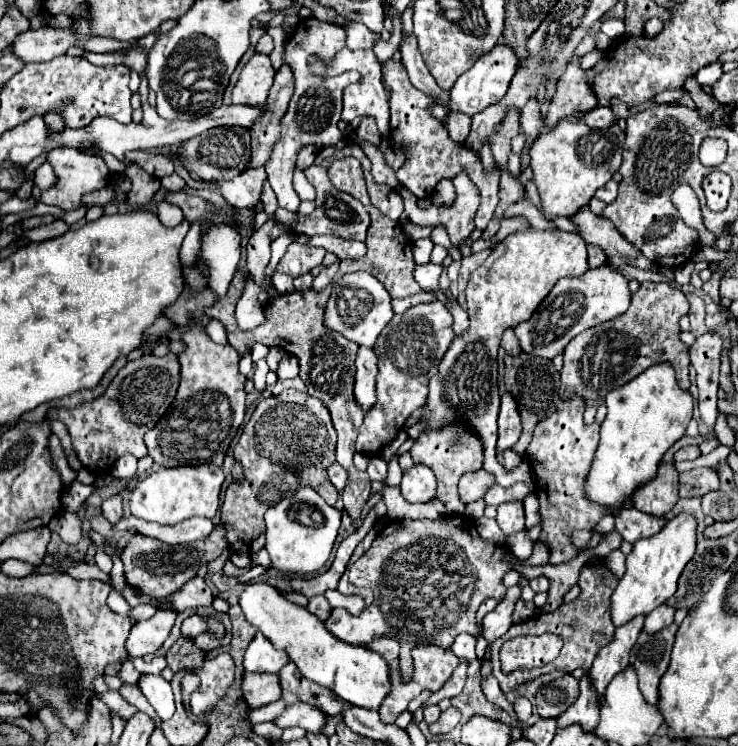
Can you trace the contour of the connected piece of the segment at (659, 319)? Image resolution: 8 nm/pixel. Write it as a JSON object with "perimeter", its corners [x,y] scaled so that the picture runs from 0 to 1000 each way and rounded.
{"perimeter":[[[869,378],[866,389],[855,397],[855,410],[847,421],[793,442],[768,461],[763,475],[766,488],[760,493],[760,536],[771,536],[774,528],[782,528],[793,539],[817,539],[822,525],[855,512],[858,504],[866,504],[879,491],[898,483],[912,488],[923,520],[934,520],[934,475],[920,453],[920,426],[931,418],[934,405],[920,386]]]}

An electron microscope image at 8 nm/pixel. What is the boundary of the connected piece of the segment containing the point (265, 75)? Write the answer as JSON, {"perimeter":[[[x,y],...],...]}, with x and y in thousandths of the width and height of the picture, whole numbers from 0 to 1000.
{"perimeter":[[[346,72],[329,91],[316,118],[316,139],[351,141],[362,134],[370,115],[373,91],[362,72]]]}

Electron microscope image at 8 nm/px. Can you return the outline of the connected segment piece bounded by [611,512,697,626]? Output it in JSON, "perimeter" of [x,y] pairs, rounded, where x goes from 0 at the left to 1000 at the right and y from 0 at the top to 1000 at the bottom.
{"perimeter":[[[923,686],[920,692],[904,697],[904,702],[888,718],[863,724],[858,729],[858,737],[850,743],[850,764],[828,799],[831,836],[841,839],[866,823],[879,823],[901,804],[907,804],[917,791],[917,777],[928,756],[942,743],[942,729],[944,729],[944,697],[934,686]]]}

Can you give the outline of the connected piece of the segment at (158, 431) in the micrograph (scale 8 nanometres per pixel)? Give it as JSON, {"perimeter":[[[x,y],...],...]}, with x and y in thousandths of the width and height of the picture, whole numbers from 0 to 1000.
{"perimeter":[[[272,440],[253,442],[245,456],[253,466],[243,475],[245,515],[240,531],[229,552],[224,552],[224,560],[202,576],[196,595],[202,611],[224,627],[270,622],[291,622],[299,627],[310,595],[332,560],[335,528],[329,517],[335,507],[324,499],[327,475],[316,464],[291,461]]]}

